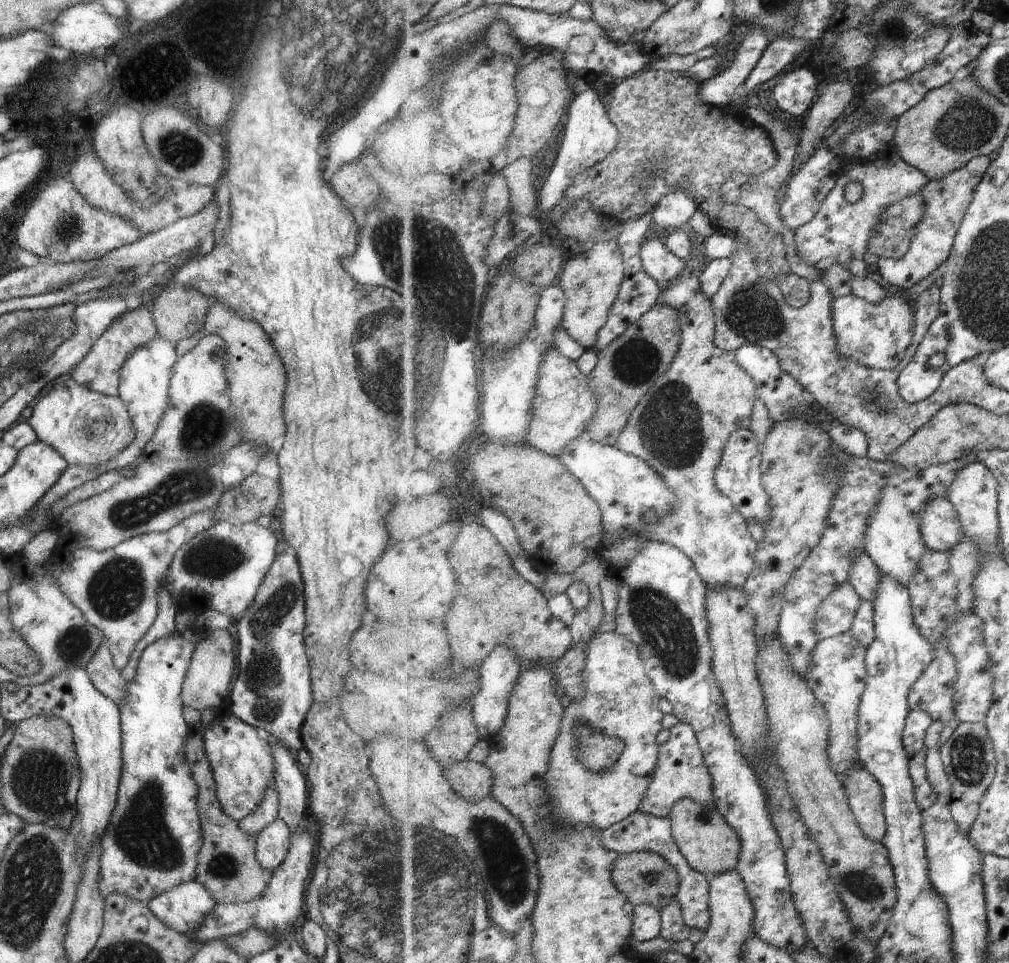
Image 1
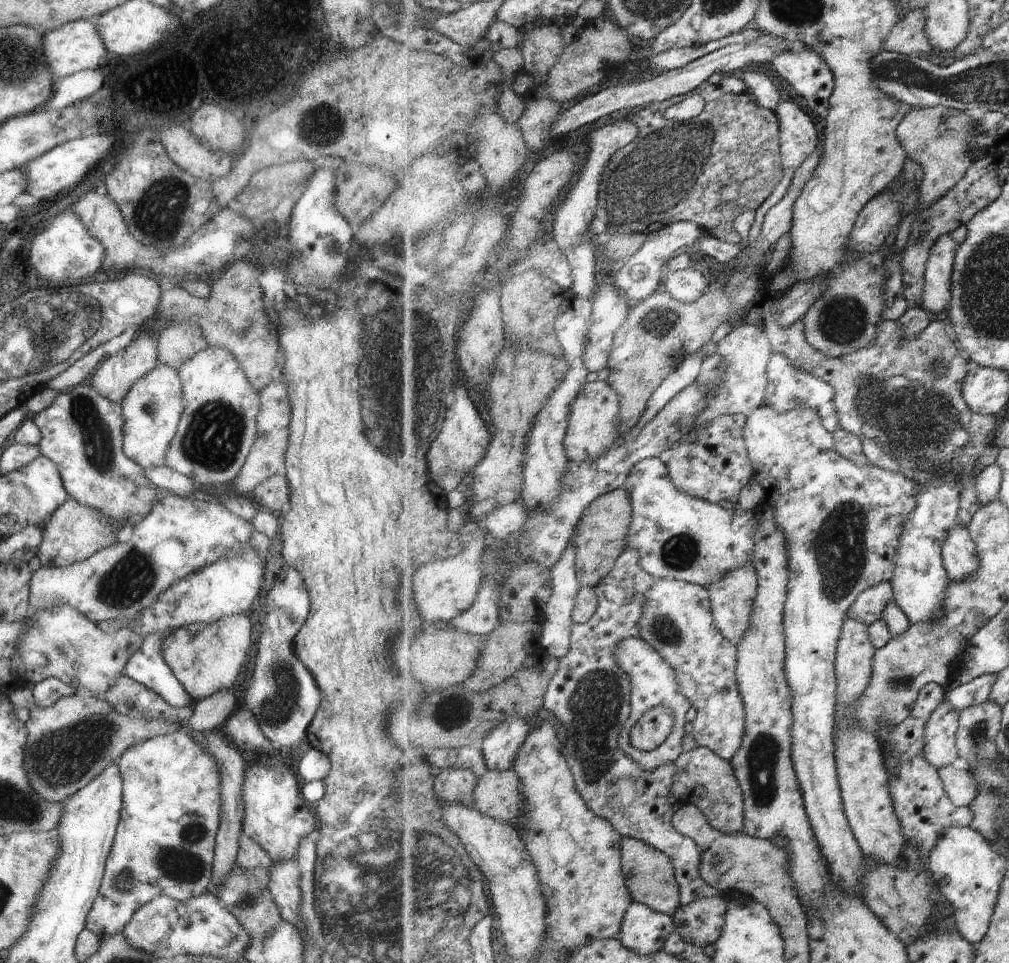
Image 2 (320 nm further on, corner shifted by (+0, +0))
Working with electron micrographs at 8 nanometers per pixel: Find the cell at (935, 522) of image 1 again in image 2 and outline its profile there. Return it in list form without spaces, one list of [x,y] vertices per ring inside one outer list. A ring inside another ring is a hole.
[[[961,520],[949,530],[949,536],[943,544],[942,555],[952,582],[965,582],[981,566],[976,542],[972,540],[969,526],[965,526]]]

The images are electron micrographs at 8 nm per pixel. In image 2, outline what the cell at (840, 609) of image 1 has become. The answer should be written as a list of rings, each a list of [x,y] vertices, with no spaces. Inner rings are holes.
[[[890,582],[877,584],[872,588],[867,588],[863,594],[855,600],[855,604],[849,610],[849,616],[863,622],[872,624],[883,619],[883,612],[889,602],[895,601],[895,594]]]

